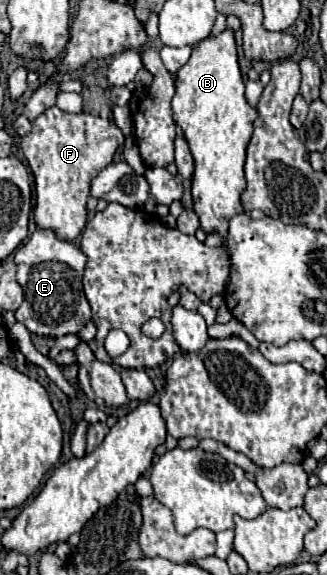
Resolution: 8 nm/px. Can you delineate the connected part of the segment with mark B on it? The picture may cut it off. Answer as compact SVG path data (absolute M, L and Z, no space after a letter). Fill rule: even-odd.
M224 29L216 37L196 43L188 63L174 73L174 85L174 121L184 131L184 139L190 145L196 165L192 177L194 211L206 233L220 233L224 237L228 221L244 211L240 205L240 193L246 187L244 159L254 129L252 123L258 117L258 111L250 107L244 97L234 31Z

